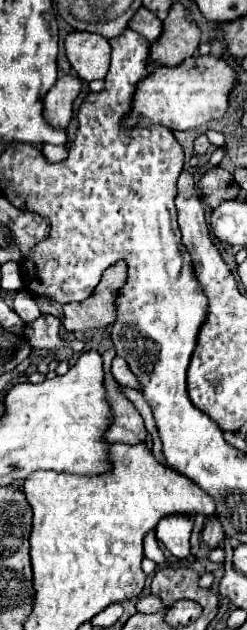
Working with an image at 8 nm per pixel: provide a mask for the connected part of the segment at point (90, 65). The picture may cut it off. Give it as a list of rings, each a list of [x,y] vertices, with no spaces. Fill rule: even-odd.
[[[70,32],[64,40],[66,56],[80,78],[86,82],[104,80],[110,68],[110,44],[92,32]]]

